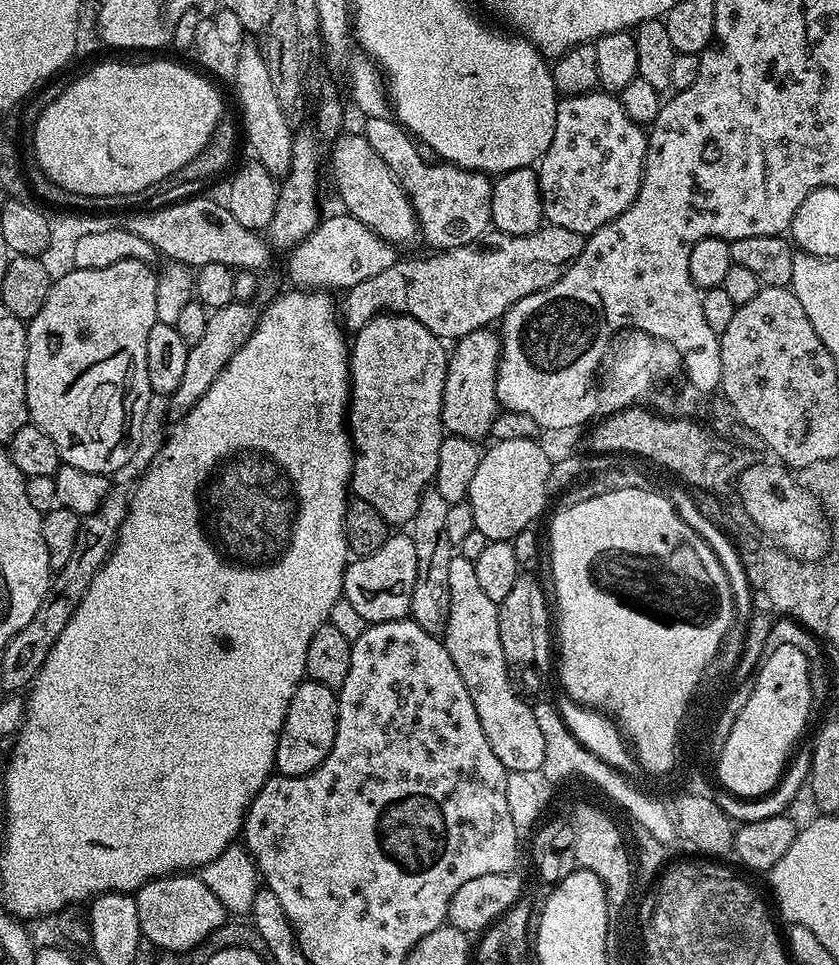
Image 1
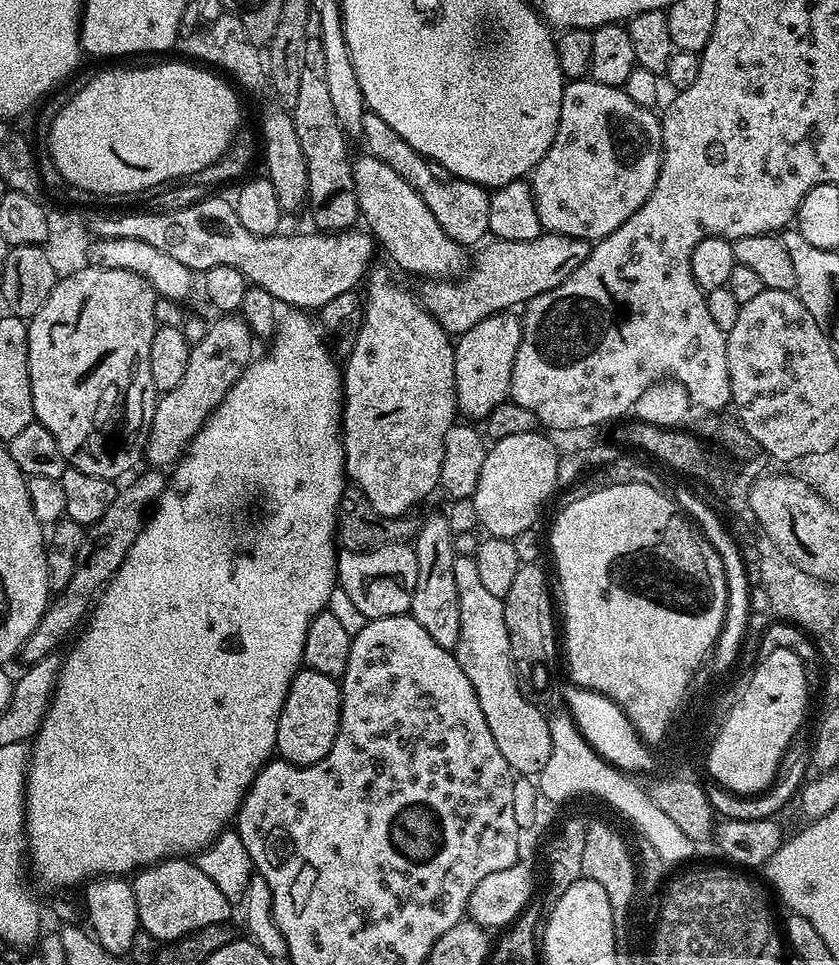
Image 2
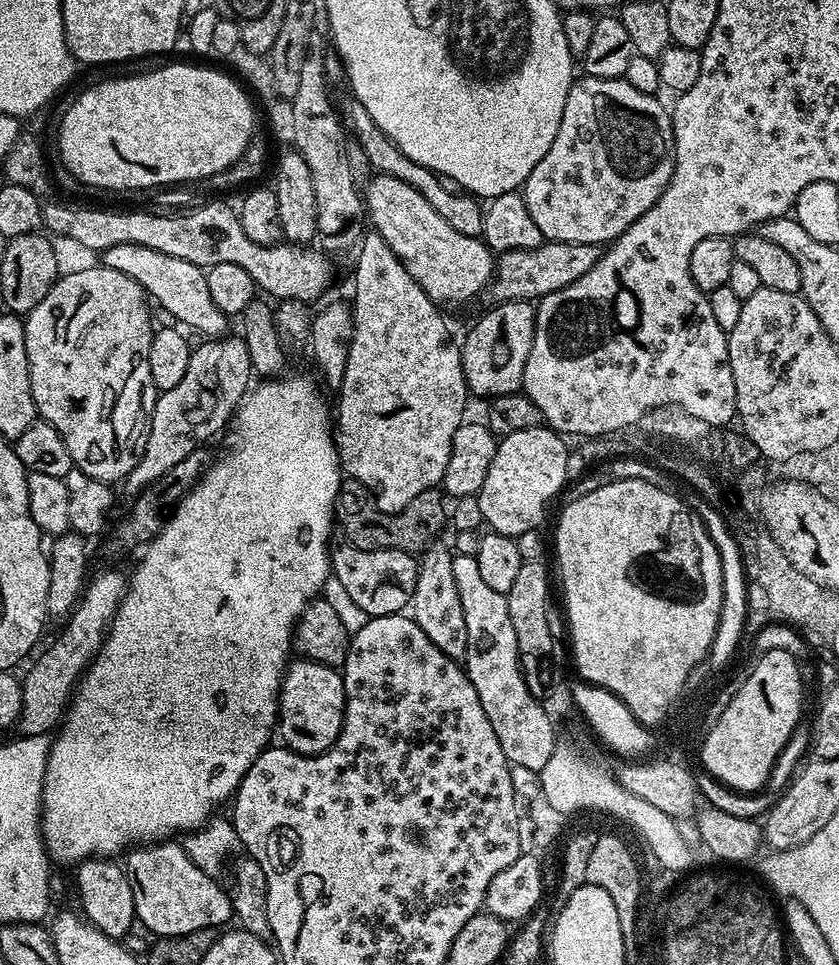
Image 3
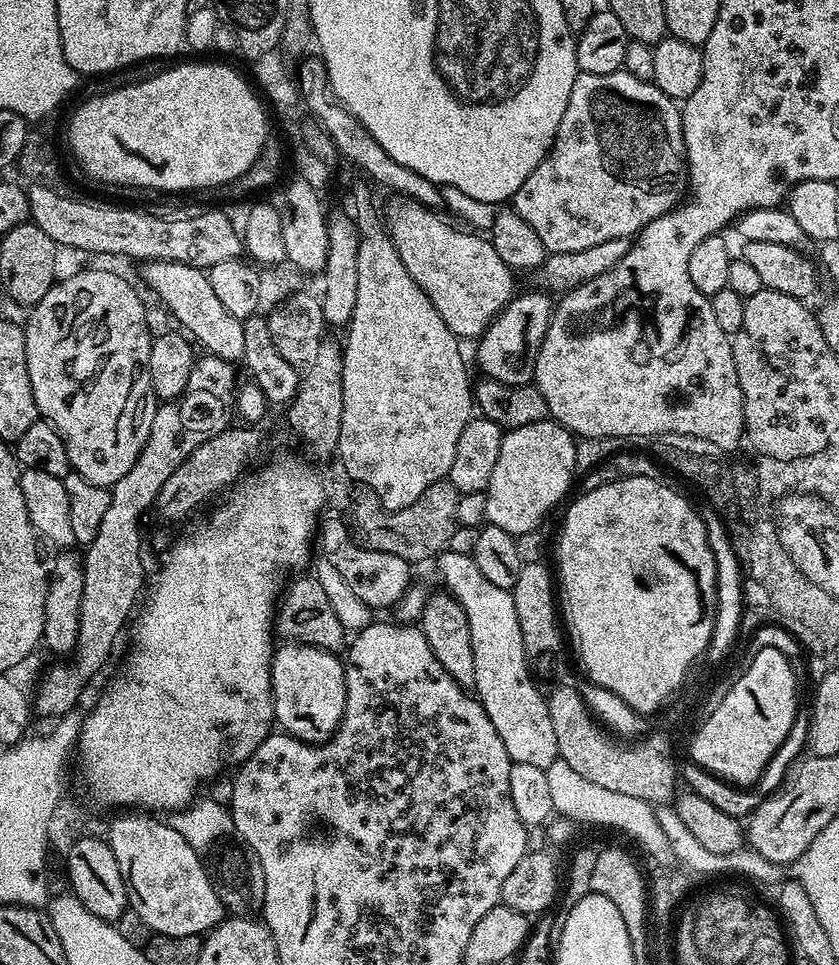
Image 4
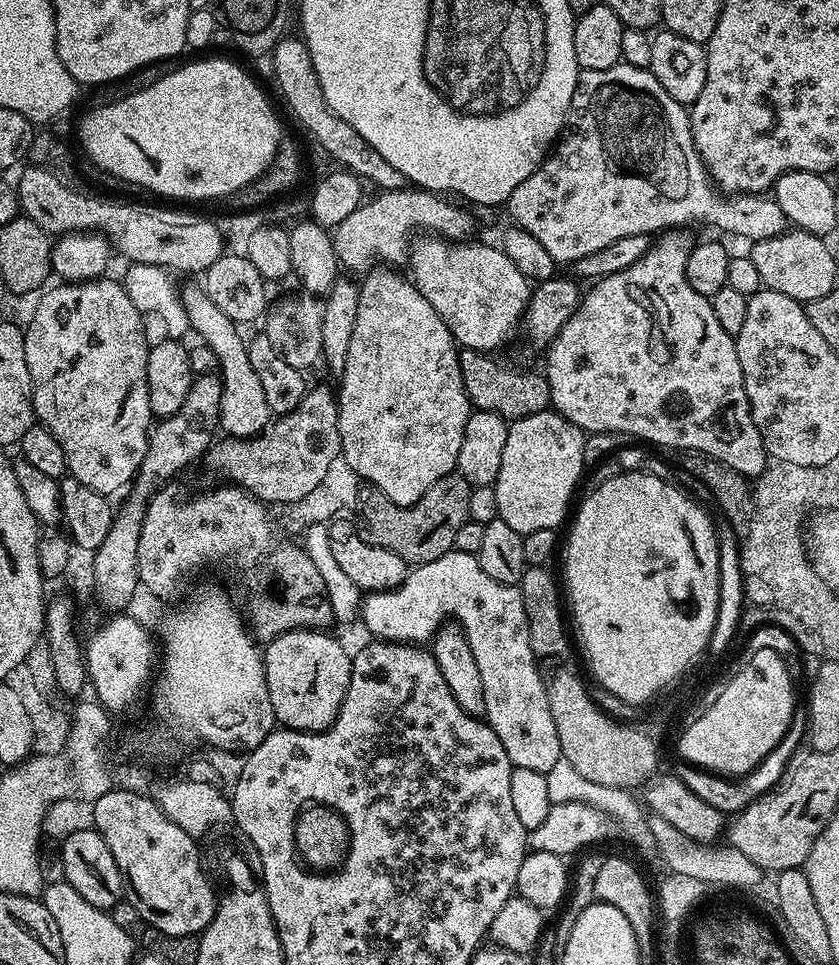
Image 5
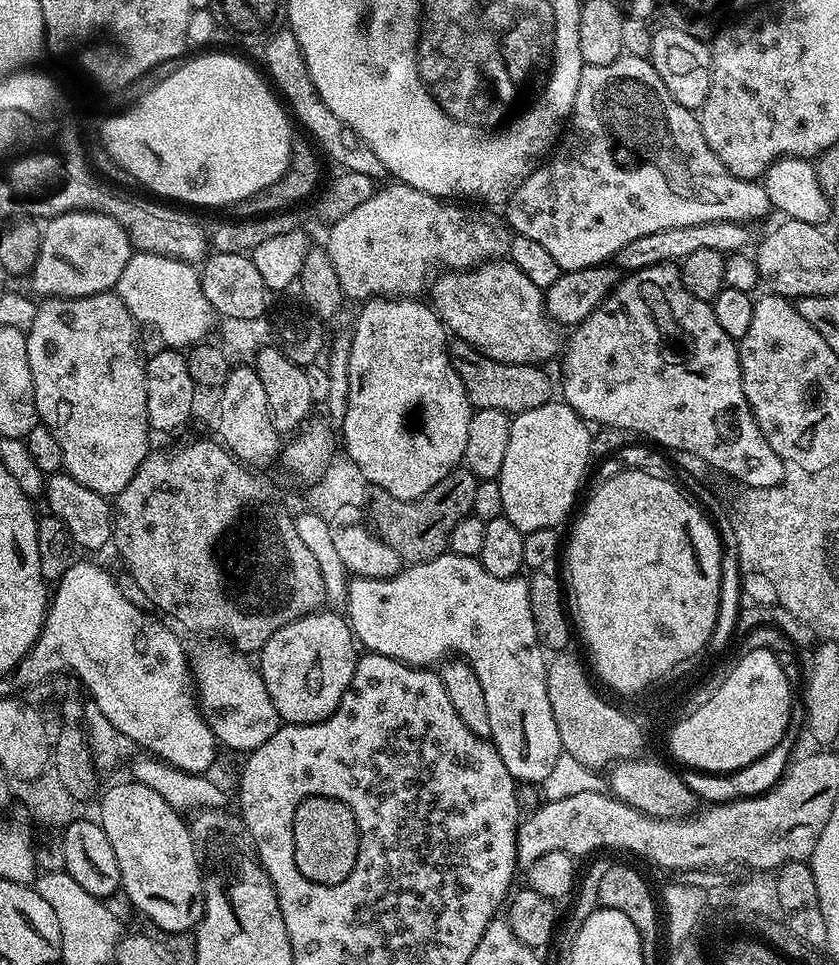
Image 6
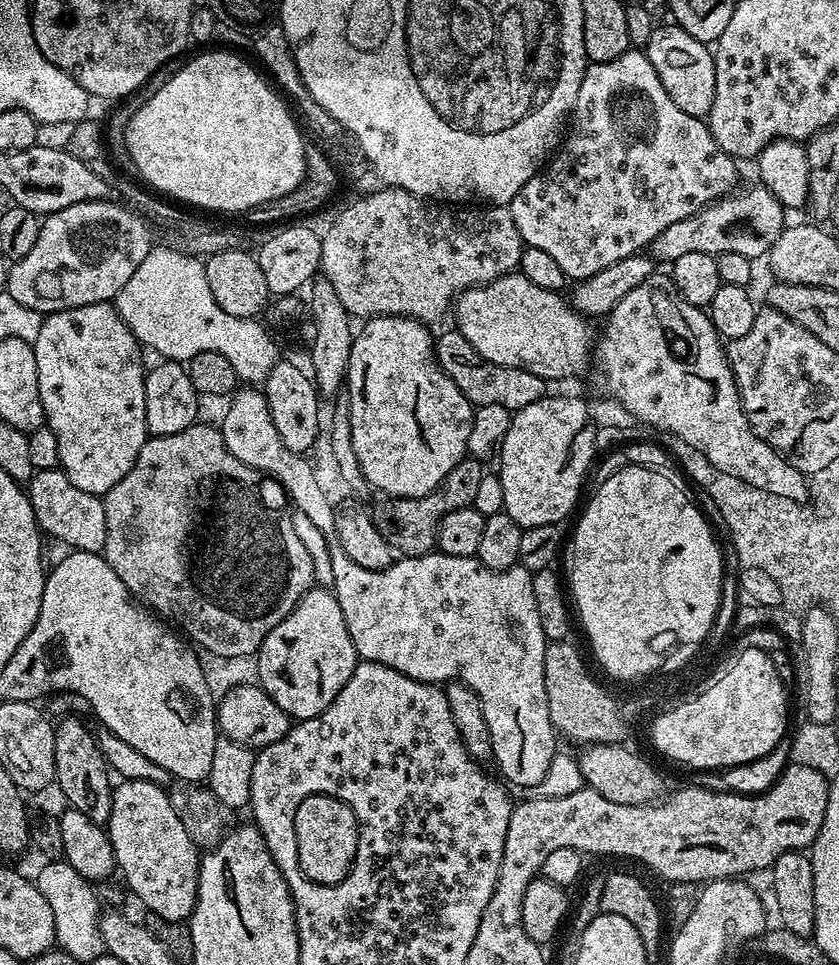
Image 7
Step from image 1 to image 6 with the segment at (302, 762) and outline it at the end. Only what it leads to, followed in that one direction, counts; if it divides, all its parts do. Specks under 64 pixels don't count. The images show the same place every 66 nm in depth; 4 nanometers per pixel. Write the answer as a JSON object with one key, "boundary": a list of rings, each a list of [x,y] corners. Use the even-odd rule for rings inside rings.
{"boundary":[[[317,610],[308,616],[298,618],[286,626],[282,626],[266,642],[266,646],[258,653],[258,671],[262,682],[266,682],[266,690],[270,694],[270,702],[274,702],[274,710],[278,710],[281,721],[285,724],[319,724],[342,702],[342,694],[350,686],[354,678],[358,648],[354,643],[352,629],[348,621],[339,611]]]}

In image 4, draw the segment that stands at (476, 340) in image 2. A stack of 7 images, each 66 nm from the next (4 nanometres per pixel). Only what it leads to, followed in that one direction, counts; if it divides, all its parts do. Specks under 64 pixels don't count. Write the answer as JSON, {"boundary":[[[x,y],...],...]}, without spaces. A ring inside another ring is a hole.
{"boundary":[[[531,291],[515,295],[479,337],[476,360],[487,379],[502,381],[506,385],[527,384],[533,379],[537,351],[548,329],[554,302],[549,293]]]}

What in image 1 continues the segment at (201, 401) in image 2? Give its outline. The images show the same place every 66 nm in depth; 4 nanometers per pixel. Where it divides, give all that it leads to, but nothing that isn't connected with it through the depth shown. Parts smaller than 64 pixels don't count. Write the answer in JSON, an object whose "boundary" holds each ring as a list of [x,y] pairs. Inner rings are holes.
{"boundary":[[[233,302],[215,309],[209,315],[206,322],[206,330],[198,342],[194,342],[188,349],[186,358],[186,371],[182,374],[182,382],[178,382],[178,390],[172,393],[170,403],[179,410],[193,408],[202,394],[210,390],[214,378],[234,358],[234,354],[250,338],[250,334],[256,329],[258,319],[257,309],[252,309],[253,305],[248,302]]]}

